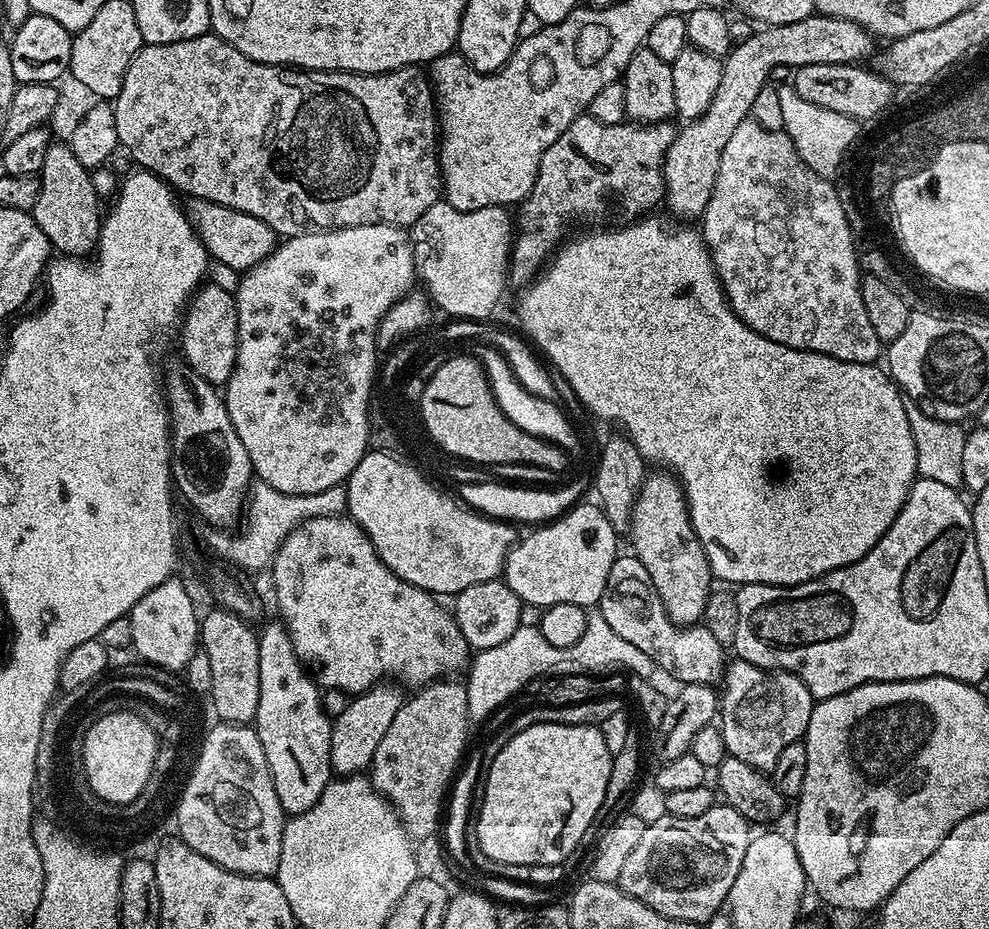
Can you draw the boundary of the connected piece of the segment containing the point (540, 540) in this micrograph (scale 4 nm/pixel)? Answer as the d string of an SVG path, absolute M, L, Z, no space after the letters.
M595 503L579 504L555 520L533 527L529 536L521 535L512 545L504 560L502 579L520 601L536 603L543 610L556 603L576 603L584 609L590 604L599 605L606 578L610 578L610 566L618 555L618 529L610 526Z

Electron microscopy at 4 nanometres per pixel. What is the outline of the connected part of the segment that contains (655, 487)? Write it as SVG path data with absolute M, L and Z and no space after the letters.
M664 470L645 475L644 484L636 495L630 517L630 533L632 532L631 551L646 566L646 574L650 574L650 582L658 590L658 598L662 598L662 606L666 606L666 614L673 624L691 626L704 615L704 607L708 601L708 593L714 584L714 577L706 554L702 550L702 542L698 542L698 534L694 534L694 526L690 522L688 504L684 500L684 490L675 475Z

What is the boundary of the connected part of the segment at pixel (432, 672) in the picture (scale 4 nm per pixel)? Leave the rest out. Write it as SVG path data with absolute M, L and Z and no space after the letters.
M347 515L315 516L309 520L303 520L280 544L280 548L276 551L276 556L270 565L271 572L272 588L276 591L276 604L280 607L281 617L279 616L279 619L282 621L284 629L290 634L290 642L294 646L296 657L308 669L321 689L337 688L347 694L365 692L368 688L373 688L374 685L381 683L385 678L392 678L395 672L404 672L400 676L401 681L399 680L399 683L401 685L409 684L409 689L415 690L432 683L433 680L451 677L453 674L459 673L456 671L460 667L463 669L469 663L470 649L462 630L458 630L455 615L449 609L447 612L440 605L443 603L433 593L398 578L398 574L389 570L382 562L382 558L378 558L368 535L357 526L355 520Z

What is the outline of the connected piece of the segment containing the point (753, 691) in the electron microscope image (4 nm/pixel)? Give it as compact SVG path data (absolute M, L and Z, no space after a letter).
M739 658L733 661L725 667L724 692L722 688L718 696L718 727L724 751L746 762L746 766L770 774L782 750L790 742L804 739L814 701L795 672L759 668Z

